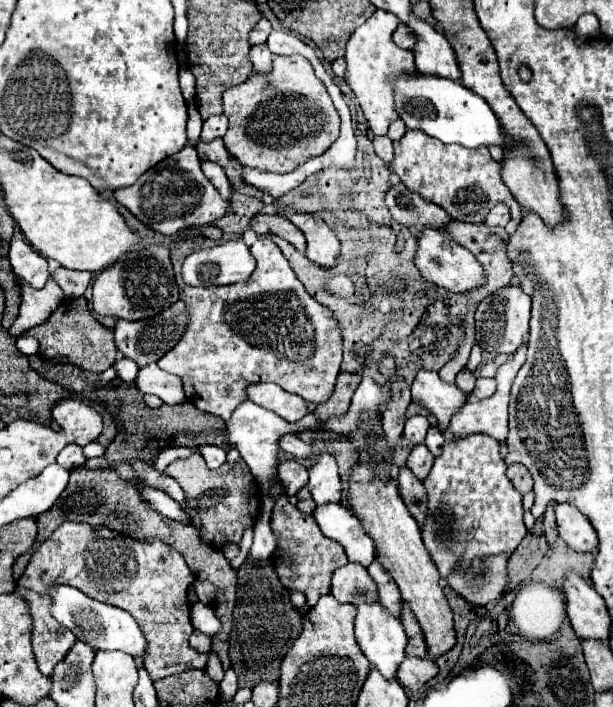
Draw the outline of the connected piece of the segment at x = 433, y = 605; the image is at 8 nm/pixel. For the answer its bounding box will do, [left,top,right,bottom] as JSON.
[349,463,455,659]

